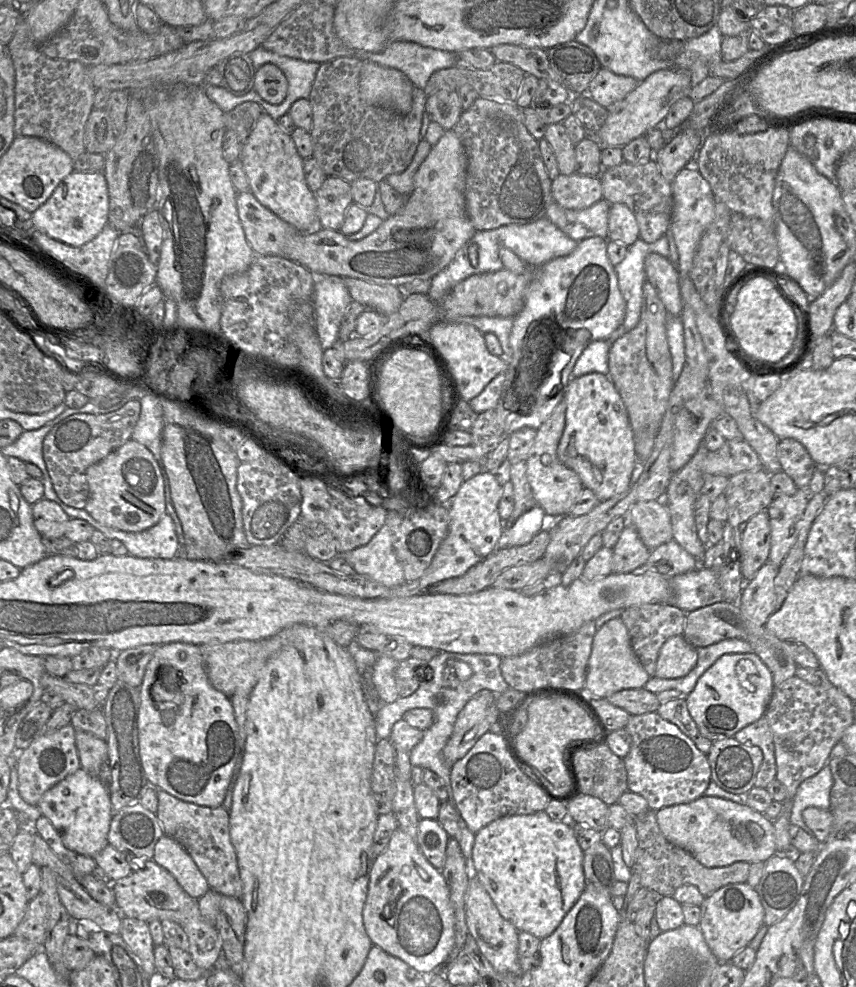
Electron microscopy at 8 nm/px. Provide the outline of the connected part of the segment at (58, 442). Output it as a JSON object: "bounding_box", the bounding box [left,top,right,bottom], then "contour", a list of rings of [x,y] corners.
{"bounding_box":[43,399,140,508],"contour":[[[132,399],[121,408],[105,414],[76,413],[58,422],[45,436],[43,440],[43,459],[47,467],[53,488],[59,499],[66,505],[74,508],[84,508],[88,497],[88,484],[86,470],[105,458],[129,439],[140,415],[140,401]]]}

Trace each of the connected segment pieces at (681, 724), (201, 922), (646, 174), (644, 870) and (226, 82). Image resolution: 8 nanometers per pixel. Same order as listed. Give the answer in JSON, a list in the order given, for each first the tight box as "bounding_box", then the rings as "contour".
[{"bounding_box":[656,696,713,754],"contour":[[[686,696],[661,703],[656,712],[665,720],[675,724],[694,742],[701,752],[708,754],[713,741],[707,739],[699,732],[695,721],[689,713]]]},{"bounding_box":[110,860,222,970],"contour":[[[153,860],[134,870],[125,878],[110,883],[115,894],[116,909],[123,917],[145,922],[170,920],[179,924],[188,936],[189,954],[195,964],[204,970],[213,969],[222,954],[222,941],[215,925],[201,915],[198,901],[189,896],[176,879]]]},{"bounding_box":[599,159,672,244],"contour":[[[654,159],[637,165],[623,161],[618,166],[603,169],[599,177],[602,199],[610,205],[621,203],[630,209],[637,221],[641,240],[650,244],[666,234],[672,216],[672,188],[671,183],[662,177]]]},{"bounding_box":[634,810,751,898],"contour":[[[648,810],[634,817],[638,841],[635,864],[639,867],[642,887],[652,890],[657,895],[672,897],[678,887],[690,884],[696,886],[706,898],[727,884],[747,882],[751,863],[738,861],[725,867],[703,866],[690,852],[665,838],[659,828],[655,813],[656,811]]]},{"bounding_box":[215,53,255,96],"contour":[[[235,53],[219,62],[215,68],[221,75],[221,87],[236,96],[253,89],[255,67],[248,54]]]}]

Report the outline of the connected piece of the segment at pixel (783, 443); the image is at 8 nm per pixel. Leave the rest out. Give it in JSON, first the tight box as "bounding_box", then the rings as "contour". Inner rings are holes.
{"bounding_box":[777,438,818,489],"contour":[[[792,438],[781,439],[777,447],[777,457],[782,472],[786,472],[798,488],[807,489],[818,466],[806,448]]]}

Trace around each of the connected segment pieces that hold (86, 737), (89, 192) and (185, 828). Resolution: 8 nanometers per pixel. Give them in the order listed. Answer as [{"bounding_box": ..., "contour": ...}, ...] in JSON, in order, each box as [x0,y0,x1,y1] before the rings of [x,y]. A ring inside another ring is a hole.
[{"bounding_box":[75,731,107,777],"contour":[[[75,731],[75,737],[81,768],[97,777],[101,766],[107,762],[106,741],[85,731]]]},{"bounding_box":[32,170,109,246],"contour":[[[74,170],[55,188],[52,195],[32,214],[33,229],[71,246],[94,239],[108,224],[109,193],[103,171]]]},{"bounding_box":[156,789,242,899],"contour":[[[156,789],[158,808],[156,816],[164,835],[176,840],[191,856],[205,877],[210,889],[223,896],[241,899],[242,882],[237,858],[230,839],[229,813],[219,806],[199,806],[180,800],[167,792]]]}]

